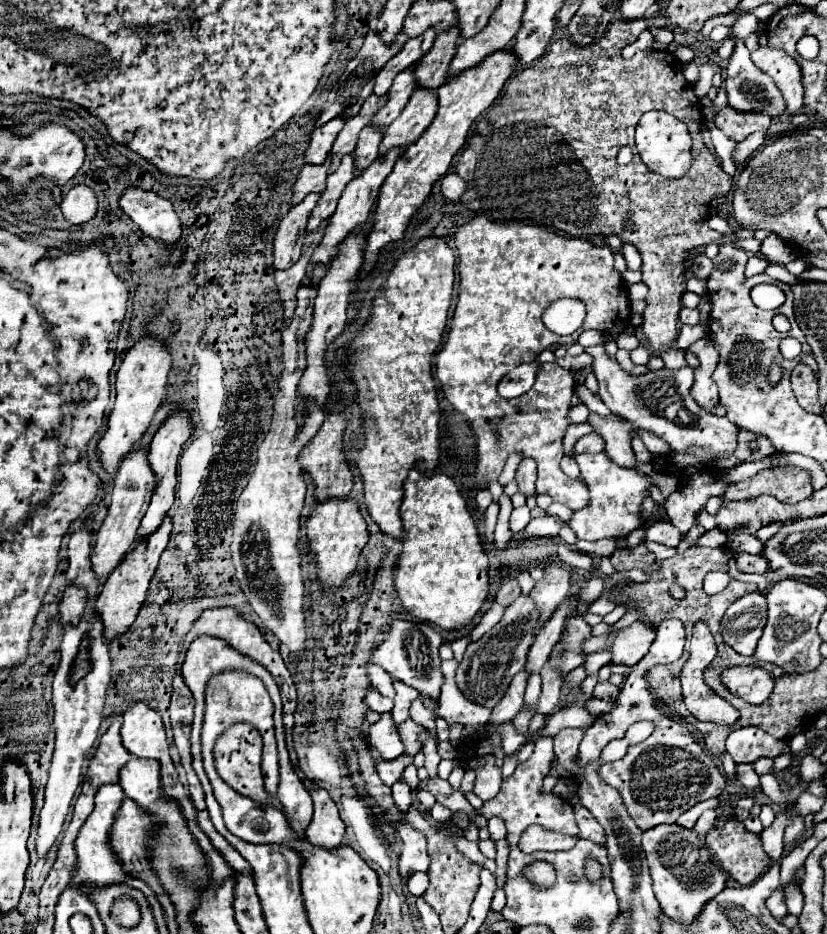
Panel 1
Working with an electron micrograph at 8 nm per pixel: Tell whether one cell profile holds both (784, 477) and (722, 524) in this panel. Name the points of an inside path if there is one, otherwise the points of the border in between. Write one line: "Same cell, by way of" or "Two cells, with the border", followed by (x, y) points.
Two cells, with the border (723, 498), (737, 501), (747, 498), (756, 498), (760, 495), (771, 495), (777, 498), (777, 500), (780, 500), (781, 502), (784, 502), (788, 505)

